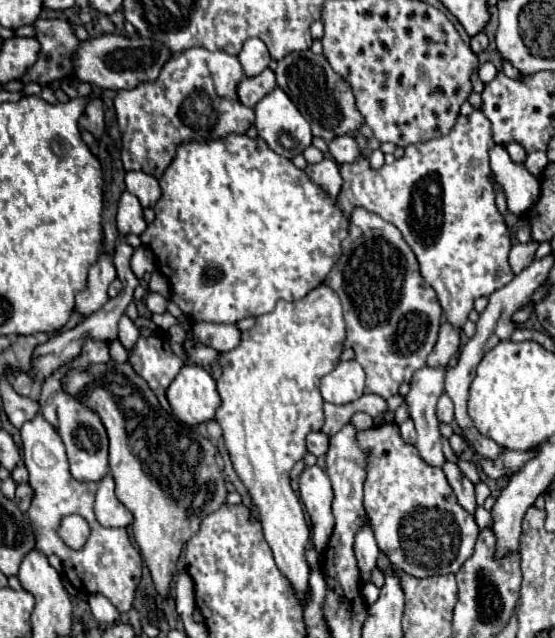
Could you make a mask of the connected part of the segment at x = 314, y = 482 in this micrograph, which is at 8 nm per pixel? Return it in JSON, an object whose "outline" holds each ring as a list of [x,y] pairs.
{"outline":[[[306,467],[300,475],[300,499],[312,521],[312,543],[318,553],[324,553],[334,531],[332,515],[332,485],[328,475],[318,467]]]}

